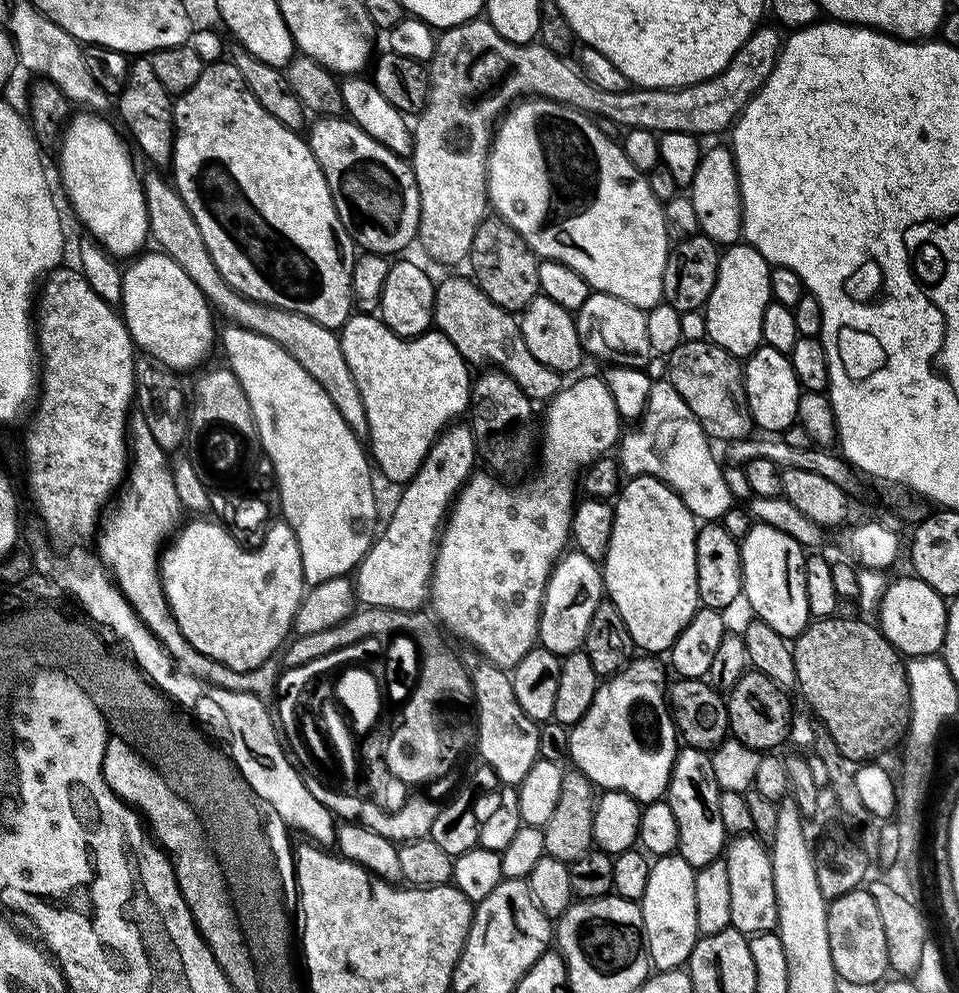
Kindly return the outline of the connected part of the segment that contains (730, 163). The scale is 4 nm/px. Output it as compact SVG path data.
M731 147L712 148L703 153L698 162L698 174L690 185L692 212L696 215L696 228L713 240L717 246L731 246L742 236L742 209L740 183Z

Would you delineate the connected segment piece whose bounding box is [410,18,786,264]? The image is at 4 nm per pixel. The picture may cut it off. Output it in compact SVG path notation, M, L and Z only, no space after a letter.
M487 18L467 20L453 28L443 29L437 35L432 59L426 64L428 100L415 117L416 124L414 120L414 127L411 129L410 163L420 195L418 244L428 251L430 259L437 260L440 264L460 264L469 259L474 234L489 215L488 150L492 147L494 129L506 109L521 98L547 98L556 100L559 104L569 104L571 108L587 112L593 118L605 116L606 119L613 120L620 130L641 128L657 134L685 132L697 138L705 138L704 136L712 136L715 132L727 133L731 129L752 97L764 85L766 78L770 78L775 70L785 39L785 33L775 23L764 22L745 35L734 58L730 58L728 65L718 75L703 80L701 84L688 84L685 88L631 86L622 93L611 93L610 90L596 88L575 67L572 69L561 53L550 50L545 44L515 44L502 38L502 34L494 30Z

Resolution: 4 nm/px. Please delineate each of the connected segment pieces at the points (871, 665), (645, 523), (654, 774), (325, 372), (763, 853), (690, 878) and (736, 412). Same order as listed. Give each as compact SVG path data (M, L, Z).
M837 614L831 618L816 618L809 623L801 636L795 637L794 643L791 645L794 654L794 670L796 671L796 688L798 692L804 695L806 703L812 707L812 712L817 721L824 724L826 730L830 732L830 736L837 743L838 750L842 752L846 758L857 762L872 762L877 759L879 752L884 752L896 739L899 741L905 735L908 717L908 669L905 661L902 659L896 647L880 633L879 627L875 623L867 624L859 618L845 618L843 615Z
M653 476L631 477L614 500L614 530L602 561L607 599L618 606L626 630L641 653L667 653L701 607L696 577L698 521L666 482Z
M633 659L597 687L590 710L586 710L578 723L567 729L567 759L573 760L576 763L573 764L575 771L592 781L597 789L625 792L645 805L661 799L667 793L668 779L678 751L678 733L672 720L672 709L668 707L663 670L652 661L655 659L640 659L644 660Z
M261 304L258 311L260 311L258 331L276 342L278 346L282 346L295 362L318 382L327 403L338 414L342 414L346 426L350 426L353 437L367 437L366 406L362 406L362 394L358 394L354 374L350 374L350 366L346 366L346 354L342 354L339 335L333 329L314 322L314 318L306 318L306 314L298 314L294 310L282 310L271 308L269 304Z
M755 834L734 836L727 841L722 859L726 874L730 874L731 927L745 934L773 931L776 927L776 895L769 845Z
M678 854L655 857L651 861L651 866L646 882L646 894L638 902L644 919L644 939L648 946L648 958L651 967L662 972L668 972L672 968L683 969L698 939L694 910L696 869L688 865Z
M681 340L674 351L667 353L668 379L682 394L682 402L690 406L694 418L702 426L704 433L713 441L747 440L753 435L754 425L750 406L746 402L744 369L741 361L730 355L722 346L703 340Z

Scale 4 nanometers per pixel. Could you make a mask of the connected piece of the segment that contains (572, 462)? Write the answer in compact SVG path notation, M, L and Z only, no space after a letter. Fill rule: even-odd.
M599 375L584 376L581 380L576 380L572 385L561 387L557 396L547 401L545 412L542 412L542 439L538 444L538 464L540 460L540 473L529 482L525 488L507 488L507 483L501 482L495 475L489 474L487 471L477 471L468 477L464 487L460 489L452 507L446 513L444 527L441 531L439 541L436 545L436 561L432 567L432 582L430 585L430 608L436 613L436 619L441 625L448 627L456 636L461 636L468 644L473 644L478 651L481 652L483 659L487 663L495 664L497 668L511 670L518 662L522 662L522 658L537 643L540 634L540 607L544 601L544 591L548 585L548 579L552 573L552 567L556 565L556 561L564 555L570 544L572 535L572 509L578 503L578 495L576 496L576 488L578 492L578 474L583 473L588 465L601 459L605 454L613 451L614 445L619 441L622 435L622 421L618 410L614 406L614 398L612 391L609 390L607 384Z

